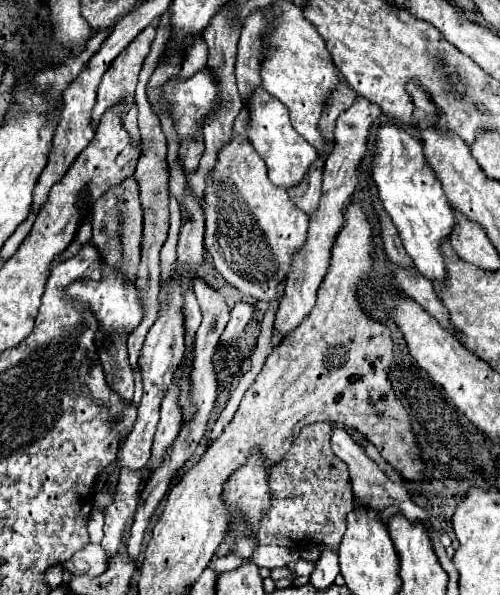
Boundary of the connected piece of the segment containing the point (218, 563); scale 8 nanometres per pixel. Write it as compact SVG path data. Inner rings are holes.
M214 555L208 567L214 569L214 571L228 571L228 569L234 569L236 565L238 565L236 557L216 557Z

